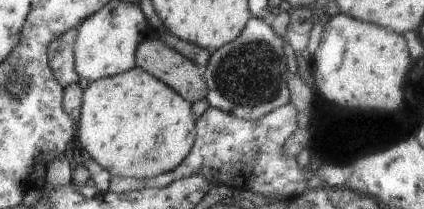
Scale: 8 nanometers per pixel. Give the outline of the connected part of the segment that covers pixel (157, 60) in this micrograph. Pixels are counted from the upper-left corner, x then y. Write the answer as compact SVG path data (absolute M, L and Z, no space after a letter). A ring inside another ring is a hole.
M158 35L146 38L136 46L135 66L144 69L148 74L169 86L190 104L206 96L207 86L201 77L201 68L195 65L190 58L171 49L160 40Z

